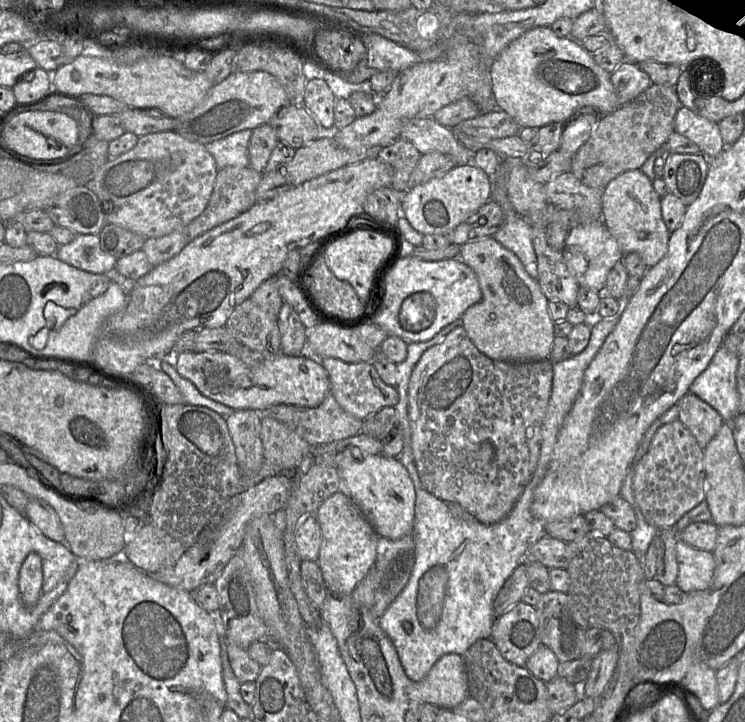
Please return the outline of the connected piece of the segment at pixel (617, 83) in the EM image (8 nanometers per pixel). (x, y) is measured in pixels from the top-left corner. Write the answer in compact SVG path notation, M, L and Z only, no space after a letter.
M631 61L622 63L611 74L611 82L620 106L632 102L639 94L654 84L643 69Z

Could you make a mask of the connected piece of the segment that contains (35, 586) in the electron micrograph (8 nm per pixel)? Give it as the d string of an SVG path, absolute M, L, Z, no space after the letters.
M30 552L25 558L19 576L19 590L22 603L33 608L39 601L43 589L43 561L37 552Z

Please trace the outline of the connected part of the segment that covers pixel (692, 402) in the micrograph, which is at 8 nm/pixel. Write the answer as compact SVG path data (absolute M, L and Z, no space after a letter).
M690 392L684 395L676 405L679 420L704 449L724 424L723 418L708 403Z

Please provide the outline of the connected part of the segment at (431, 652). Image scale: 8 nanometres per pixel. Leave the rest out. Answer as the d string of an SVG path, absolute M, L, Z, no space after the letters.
M459 318L428 341L408 343L406 359L397 364L399 401L395 409L399 420L397 430L403 437L403 449L397 458L408 471L416 494L415 562L407 584L379 619L379 625L395 646L406 676L414 682L423 680L441 656L449 653L463 655L477 640L490 638L498 617L493 606L496 596L515 568L530 559L528 550L531 545L546 535L544 524L532 515L531 503L535 488L548 470L555 446L547 430L531 481L513 511L500 522L483 524L459 504L437 498L421 484L413 458L408 416L410 376L426 350L442 343L452 330L462 325L462 318Z

